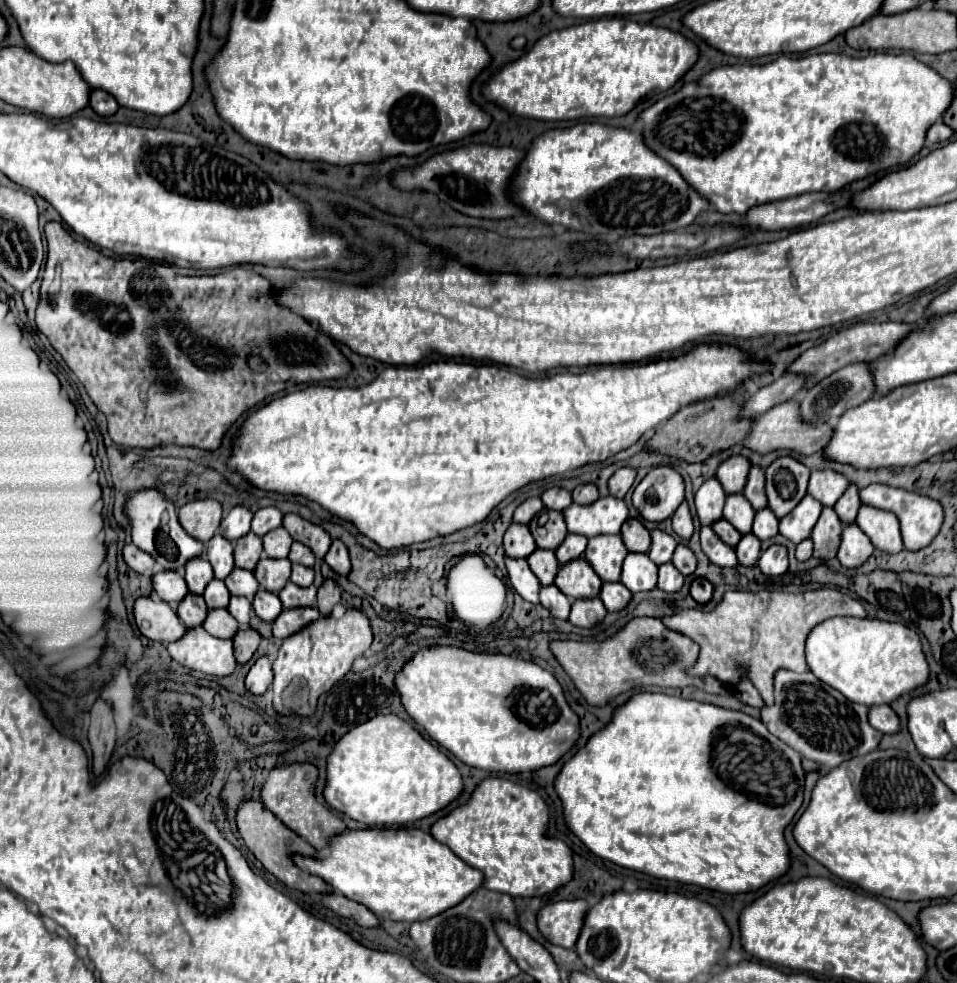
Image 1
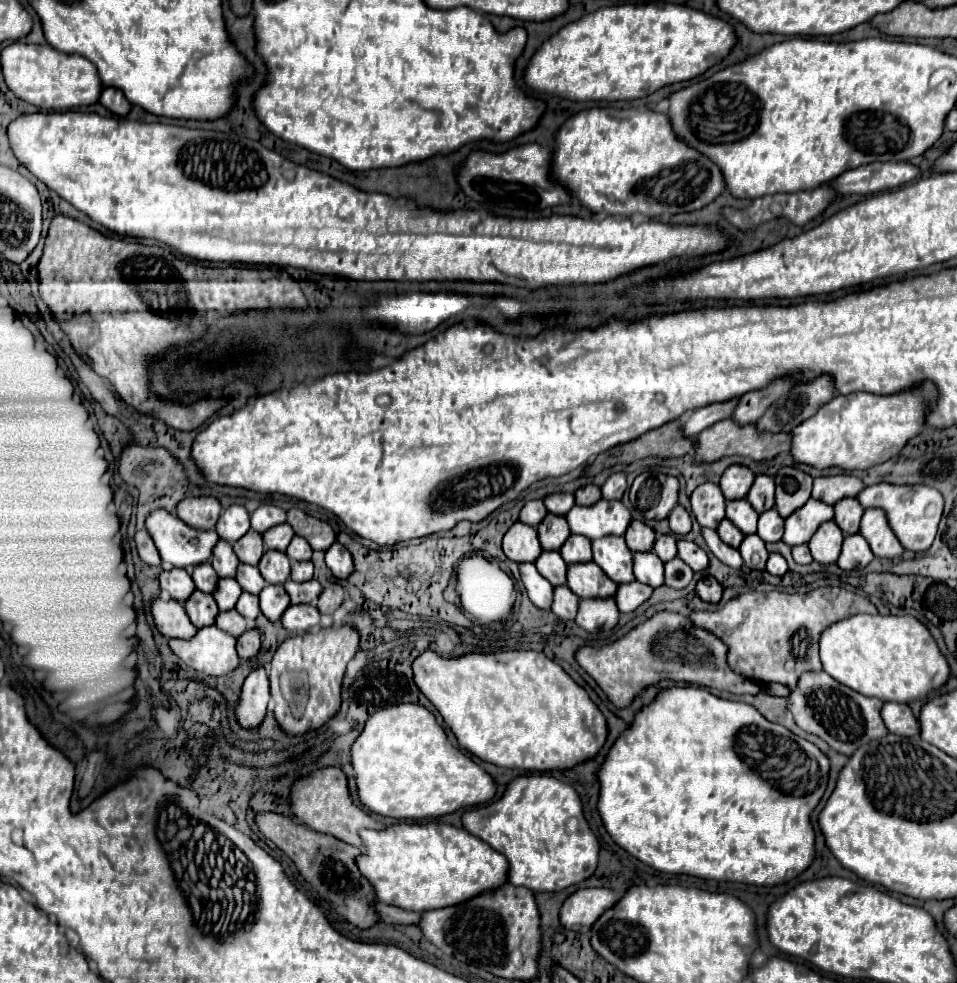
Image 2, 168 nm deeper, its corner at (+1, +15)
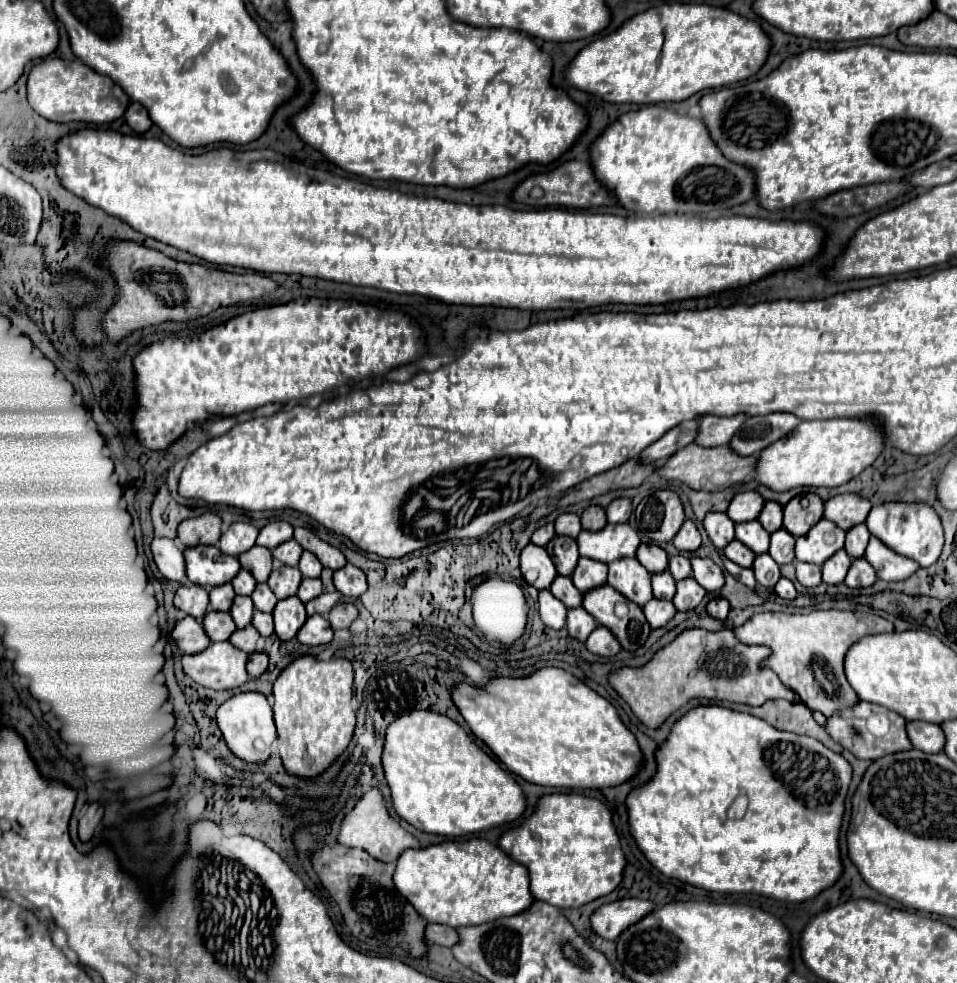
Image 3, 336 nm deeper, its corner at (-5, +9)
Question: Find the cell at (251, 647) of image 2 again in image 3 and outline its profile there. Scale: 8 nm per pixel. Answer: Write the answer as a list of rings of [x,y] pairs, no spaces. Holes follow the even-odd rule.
[[[260,652],[250,654],[250,658],[248,658],[248,674],[252,678],[262,676],[266,672],[266,668],[268,668],[268,656],[266,654],[260,654]]]

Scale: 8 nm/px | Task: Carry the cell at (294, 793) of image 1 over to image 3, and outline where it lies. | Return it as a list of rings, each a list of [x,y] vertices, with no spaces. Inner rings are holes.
[[[370,788],[362,800],[356,804],[356,808],[342,820],[338,834],[338,842],[350,848],[360,848],[364,852],[368,852],[372,858],[380,860],[380,862],[396,862],[400,858],[400,854],[408,848],[420,848],[418,838],[414,838],[410,832],[406,832],[398,820],[394,820],[384,804],[382,792],[378,788]]]

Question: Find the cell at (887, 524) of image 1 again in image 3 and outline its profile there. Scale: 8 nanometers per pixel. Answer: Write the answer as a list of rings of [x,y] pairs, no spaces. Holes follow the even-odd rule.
[[[874,536],[868,542],[864,558],[872,564],[872,568],[876,570],[876,576],[886,582],[906,580],[920,568],[918,562],[892,552],[888,546],[878,542]]]

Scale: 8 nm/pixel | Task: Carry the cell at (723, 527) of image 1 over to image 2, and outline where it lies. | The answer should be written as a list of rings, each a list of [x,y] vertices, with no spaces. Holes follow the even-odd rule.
[[[724,518],[724,520],[720,522],[718,534],[720,534],[720,538],[722,538],[726,544],[730,544],[730,546],[734,546],[734,548],[738,548],[740,542],[742,542],[742,538],[744,538],[744,534],[740,532],[740,528],[736,528],[728,518]]]

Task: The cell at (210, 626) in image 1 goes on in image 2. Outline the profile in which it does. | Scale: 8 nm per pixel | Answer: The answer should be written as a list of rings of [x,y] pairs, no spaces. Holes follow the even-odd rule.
[[[228,610],[228,612],[218,612],[216,626],[238,638],[246,630],[246,620],[236,610]]]

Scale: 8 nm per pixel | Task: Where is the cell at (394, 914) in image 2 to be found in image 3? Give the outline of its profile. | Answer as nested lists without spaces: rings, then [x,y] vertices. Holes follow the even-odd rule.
[[[428,924],[426,928],[426,938],[434,944],[440,944],[440,946],[446,946],[446,948],[452,948],[452,944],[456,944],[460,938],[458,938],[458,932],[450,926],[442,926],[442,924]]]

